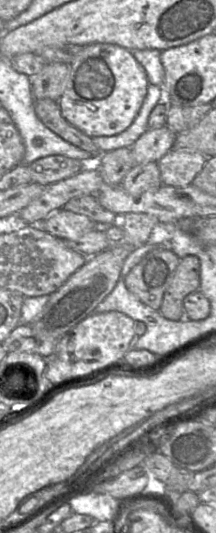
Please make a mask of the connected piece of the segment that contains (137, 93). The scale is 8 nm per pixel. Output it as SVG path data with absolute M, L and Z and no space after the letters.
M115 44L82 47L69 65L68 81L58 100L62 116L87 136L114 136L126 130L146 97L149 81L132 52Z

